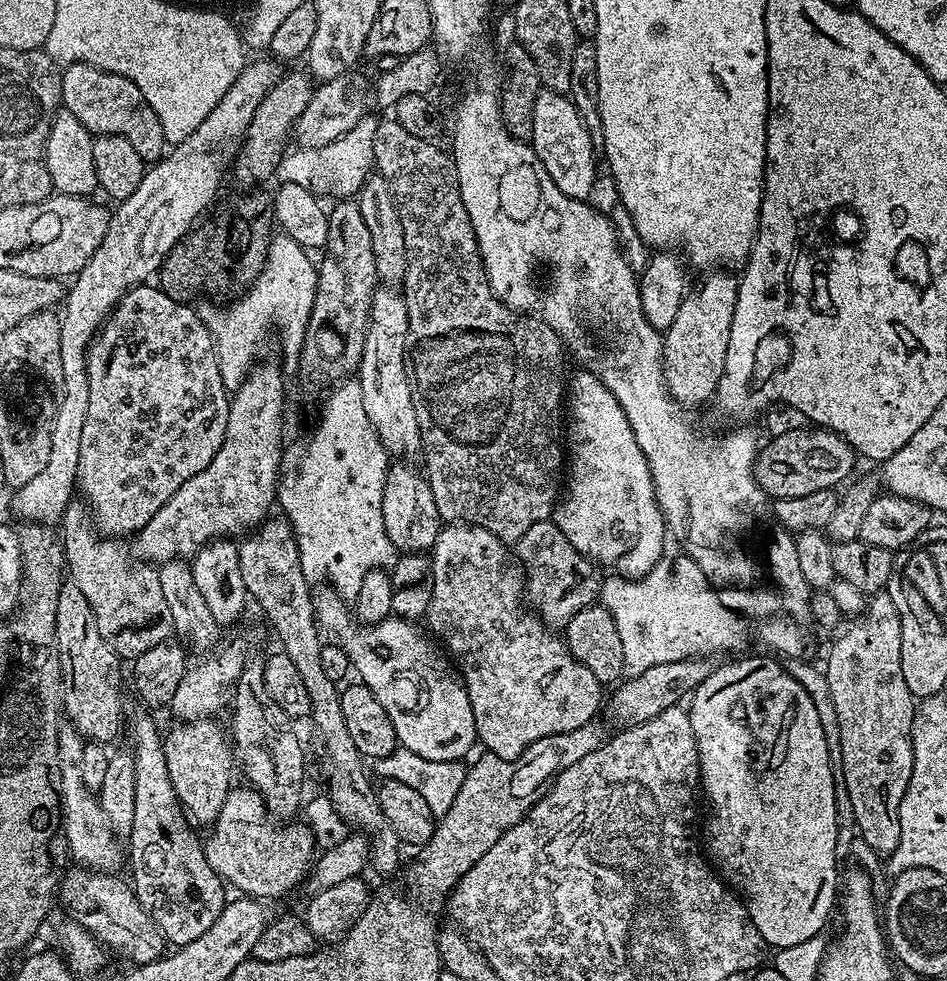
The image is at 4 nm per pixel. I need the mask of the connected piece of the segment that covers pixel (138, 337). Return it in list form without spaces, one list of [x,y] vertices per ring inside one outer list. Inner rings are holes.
[[[145,282],[137,288],[130,289],[116,304],[112,315],[104,322],[95,340],[88,346],[88,365],[86,374],[90,382],[90,406],[86,409],[86,426],[82,426],[82,454],[78,458],[78,474],[76,483],[79,495],[86,501],[93,517],[94,527],[102,536],[109,538],[131,537],[140,532],[174,494],[182,487],[182,482],[190,482],[194,474],[202,474],[210,462],[214,462],[214,454],[222,446],[226,438],[228,425],[228,405],[230,392],[224,389],[226,377],[220,372],[220,363],[216,357],[216,341],[213,329],[207,328],[202,322],[199,311],[188,304],[179,304],[174,298],[167,296],[158,286]]]

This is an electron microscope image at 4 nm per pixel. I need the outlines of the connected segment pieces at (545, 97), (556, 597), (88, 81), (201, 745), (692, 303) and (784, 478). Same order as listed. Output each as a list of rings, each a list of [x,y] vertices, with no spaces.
[[[540,91],[534,102],[534,130],[530,143],[542,166],[546,166],[546,174],[554,178],[554,186],[575,200],[587,201],[590,186],[598,175],[598,152],[592,149],[591,135],[593,133],[565,93]]]
[[[551,519],[530,526],[530,530],[526,530],[526,534],[515,541],[514,556],[526,573],[527,603],[549,628],[563,630],[574,614],[597,603],[602,583],[601,569],[581,552],[574,550],[566,534],[562,534],[562,530],[558,530]]]
[[[69,64],[60,74],[60,98],[63,111],[74,114],[86,130],[96,136],[121,136],[138,150],[146,162],[155,162],[165,155],[166,141],[158,114],[142,98],[142,90],[130,78],[102,70],[89,64]]]
[[[215,719],[186,720],[173,723],[169,732],[163,733],[164,753],[166,754],[166,770],[170,770],[170,782],[174,786],[174,794],[180,799],[180,806],[197,825],[210,826],[218,818],[222,810],[222,802],[226,802],[228,793],[233,787],[232,764],[234,768],[234,752],[226,739],[226,732],[215,724]]]
[[[712,270],[696,289],[689,291],[684,297],[682,306],[678,306],[678,314],[674,322],[670,322],[667,332],[663,333],[664,341],[664,381],[668,392],[682,405],[704,404],[716,395],[718,382],[724,376],[726,366],[726,346],[730,346],[730,322],[734,322],[734,306],[736,305],[737,277],[731,276],[728,270]]]
[[[819,426],[790,430],[771,437],[767,442],[765,448],[763,445],[757,451],[754,467],[758,486],[773,501],[802,498],[802,494],[814,494],[814,490],[843,485],[853,475],[852,467],[858,461],[857,453],[839,432],[830,432]]]

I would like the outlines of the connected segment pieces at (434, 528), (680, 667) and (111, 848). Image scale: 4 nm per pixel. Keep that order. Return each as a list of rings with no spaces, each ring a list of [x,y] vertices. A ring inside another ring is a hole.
[[[396,462],[389,467],[386,486],[382,490],[382,522],[386,522],[386,538],[390,538],[397,550],[404,554],[424,554],[436,545],[442,521],[438,514],[438,506],[434,506],[434,494],[428,485],[427,475],[422,474],[419,467],[411,468],[408,464],[411,463]]]
[[[715,655],[691,656],[678,662],[662,662],[658,666],[650,666],[646,670],[629,675],[611,689],[612,697],[609,700],[607,697],[606,712],[608,708],[613,722],[620,724],[616,726],[631,726],[646,722],[662,714],[662,710],[677,707],[683,696],[684,699],[691,697],[697,686],[706,682],[706,678],[710,678],[710,674],[717,666],[718,660]]]
[[[71,723],[60,725],[60,741],[58,742],[58,795],[60,797],[60,816],[64,820],[64,836],[68,839],[68,848],[77,860],[76,864],[88,870],[100,873],[115,873],[122,860],[122,844],[112,835],[112,827],[108,824],[106,814],[102,814],[102,806],[94,795],[93,789],[86,786],[82,766],[84,765],[84,745],[79,732]]]

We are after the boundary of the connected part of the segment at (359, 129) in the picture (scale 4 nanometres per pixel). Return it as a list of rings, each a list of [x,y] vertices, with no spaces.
[[[367,114],[352,130],[349,130],[336,141],[330,142],[324,148],[306,148],[296,150],[292,156],[285,155],[280,161],[278,176],[281,181],[290,184],[301,184],[311,192],[340,192],[336,194],[356,194],[364,185],[364,179],[374,168],[374,138],[376,137],[377,117]]]

